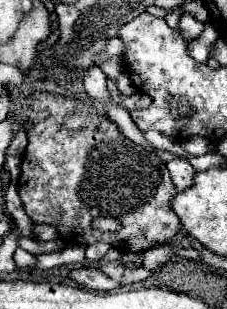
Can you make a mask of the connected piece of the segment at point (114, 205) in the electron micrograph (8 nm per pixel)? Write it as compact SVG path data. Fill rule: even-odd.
M34 93L26 99L26 105L32 109L34 123L28 129L28 147L22 157L18 193L34 223L54 225L66 245L92 245L104 241L114 249L128 253L142 253L150 247L164 245L182 229L178 217L170 209L176 185L172 183L164 161L156 153L126 139L114 121L102 117L98 109L80 97ZM96 217L112 217L122 223L122 229L114 235L102 233L92 225Z

